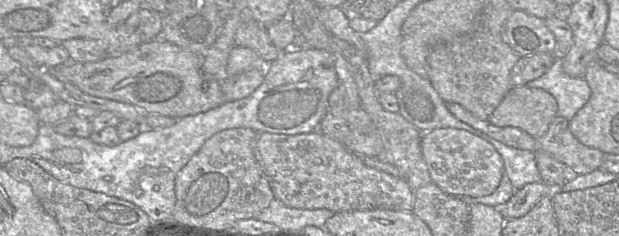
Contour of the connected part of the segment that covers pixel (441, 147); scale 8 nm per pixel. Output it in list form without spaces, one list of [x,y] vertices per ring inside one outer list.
[[[456,128],[435,129],[422,135],[422,157],[432,181],[444,193],[452,196],[481,197],[490,195],[497,189],[504,163],[489,141]]]

